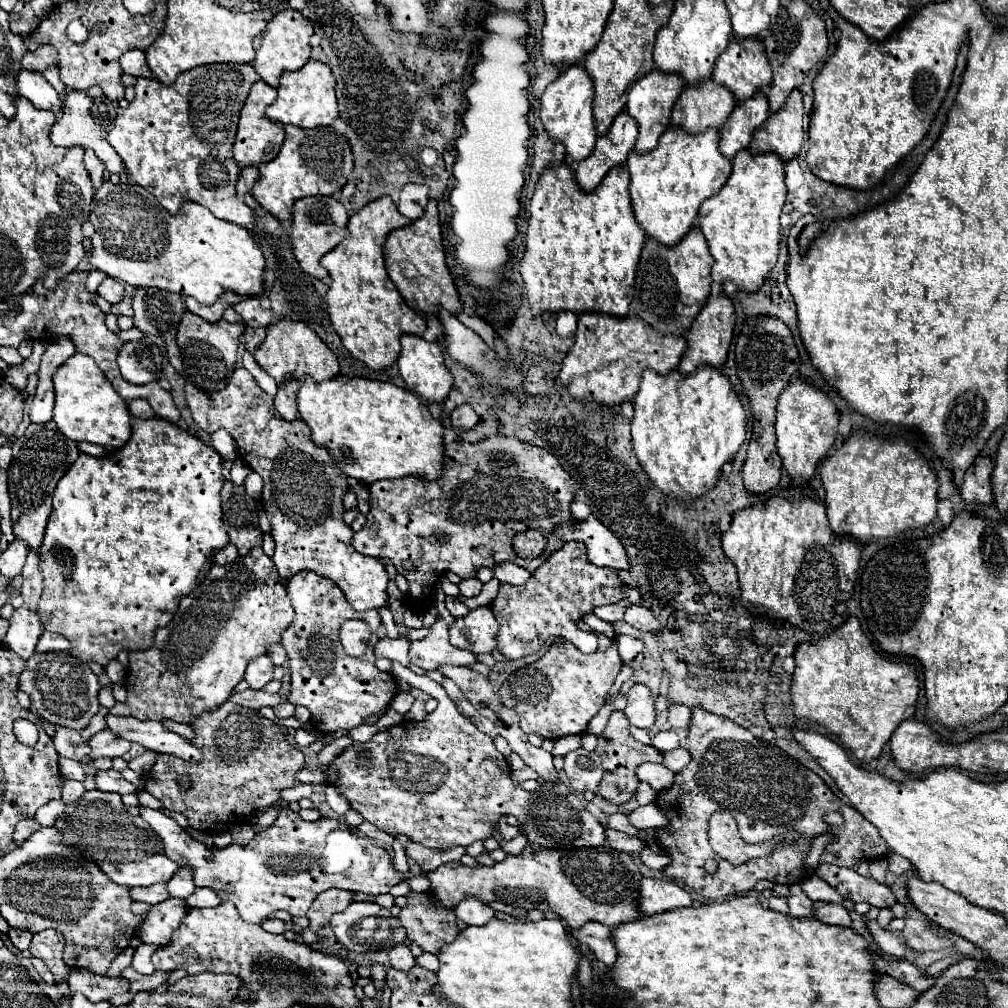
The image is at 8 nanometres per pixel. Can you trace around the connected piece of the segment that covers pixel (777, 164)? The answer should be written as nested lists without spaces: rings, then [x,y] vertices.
[[[748,149],[740,151],[732,161],[732,175],[726,185],[710,199],[700,205],[698,225],[708,241],[710,253],[714,257],[712,265],[712,279],[718,283],[732,281],[742,291],[758,291],[764,283],[768,271],[776,265],[778,245],[780,245],[780,215],[786,203],[786,183],[784,183],[784,161],[774,153],[758,153],[752,155]]]

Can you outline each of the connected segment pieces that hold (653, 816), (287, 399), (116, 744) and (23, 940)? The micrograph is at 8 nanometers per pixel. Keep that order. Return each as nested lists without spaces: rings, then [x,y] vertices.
[[[648,803],[644,807],[638,807],[636,811],[632,811],[628,815],[628,819],[638,829],[646,829],[646,827],[658,829],[658,827],[666,827],[666,823],[668,823],[668,821],[664,821],[666,819],[664,811],[656,803]]]
[[[284,383],[284,387],[278,387],[278,395],[274,397],[274,407],[286,421],[296,421],[298,405],[296,405],[296,393],[300,389],[300,383]]]
[[[102,729],[100,733],[96,733],[88,745],[92,747],[92,757],[98,759],[98,757],[122,757],[128,749],[130,749],[130,741],[118,737],[116,733],[112,733],[110,729]]]
[[[10,929],[8,937],[10,937],[10,941],[20,951],[28,950],[32,941],[32,933],[28,933],[24,929]]]

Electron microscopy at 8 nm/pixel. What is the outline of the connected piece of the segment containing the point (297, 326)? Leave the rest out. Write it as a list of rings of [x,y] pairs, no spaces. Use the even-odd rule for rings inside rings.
[[[282,319],[270,325],[266,331],[268,331],[266,339],[262,347],[258,347],[258,351],[254,353],[254,359],[270,377],[274,377],[278,385],[288,379],[304,381],[306,375],[310,375],[314,381],[320,383],[326,379],[334,379],[340,373],[336,355],[322,343],[322,339],[318,339],[318,335],[314,335],[314,331],[310,331],[310,327],[306,327],[306,323],[294,323],[292,319]]]

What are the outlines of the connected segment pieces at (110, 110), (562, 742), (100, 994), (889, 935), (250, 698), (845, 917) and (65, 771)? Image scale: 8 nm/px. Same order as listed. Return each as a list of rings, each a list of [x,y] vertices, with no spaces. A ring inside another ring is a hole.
[[[90,87],[86,91],[68,91],[64,97],[64,109],[58,121],[52,127],[52,141],[58,147],[82,147],[82,149],[92,149],[100,161],[104,161],[108,175],[126,175],[126,167],[122,165],[120,155],[110,147],[106,141],[106,135],[110,127],[114,125],[116,119],[116,109],[110,99],[104,97],[100,87]]]
[[[569,735],[555,740],[552,755],[553,757],[564,757],[580,747],[581,737],[579,735]]]
[[[72,969],[70,977],[68,977],[68,987],[72,991],[80,991],[82,995],[86,995],[88,1001],[98,1003],[98,1001],[106,1001],[110,995],[130,991],[130,983],[126,979],[123,981],[119,980],[121,978],[111,979],[106,976],[90,973],[90,971]]]
[[[864,919],[864,923],[866,923],[868,933],[872,935],[874,943],[878,945],[878,949],[880,949],[882,953],[886,953],[890,959],[896,959],[896,961],[900,961],[900,959],[906,957],[908,945],[906,945],[896,933],[892,933],[892,931],[888,931],[888,929],[882,929],[876,919],[874,919],[874,921],[866,921],[866,919]]]
[[[248,689],[244,693],[236,693],[230,697],[230,701],[242,705],[242,707],[250,707],[250,709],[262,709],[262,707],[274,707],[278,703],[286,703],[288,699],[282,695],[270,695],[266,691],[254,691]]]
[[[814,901],[812,903],[814,909],[814,917],[826,925],[830,923],[838,923],[842,927],[852,927],[850,915],[844,909],[844,905],[836,905],[836,903],[822,903],[822,901]]]
[[[60,757],[60,773],[62,773],[64,779],[76,779],[76,781],[84,781],[86,779],[86,773],[84,773],[82,765],[76,763],[76,761],[64,759],[64,757]]]

